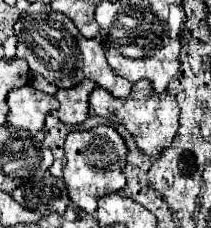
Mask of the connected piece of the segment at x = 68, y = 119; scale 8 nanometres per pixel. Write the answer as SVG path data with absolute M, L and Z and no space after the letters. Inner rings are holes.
M83 81L73 89L59 89L55 95L59 101L55 117L65 125L81 125L89 117L89 93L93 87L93 81Z

